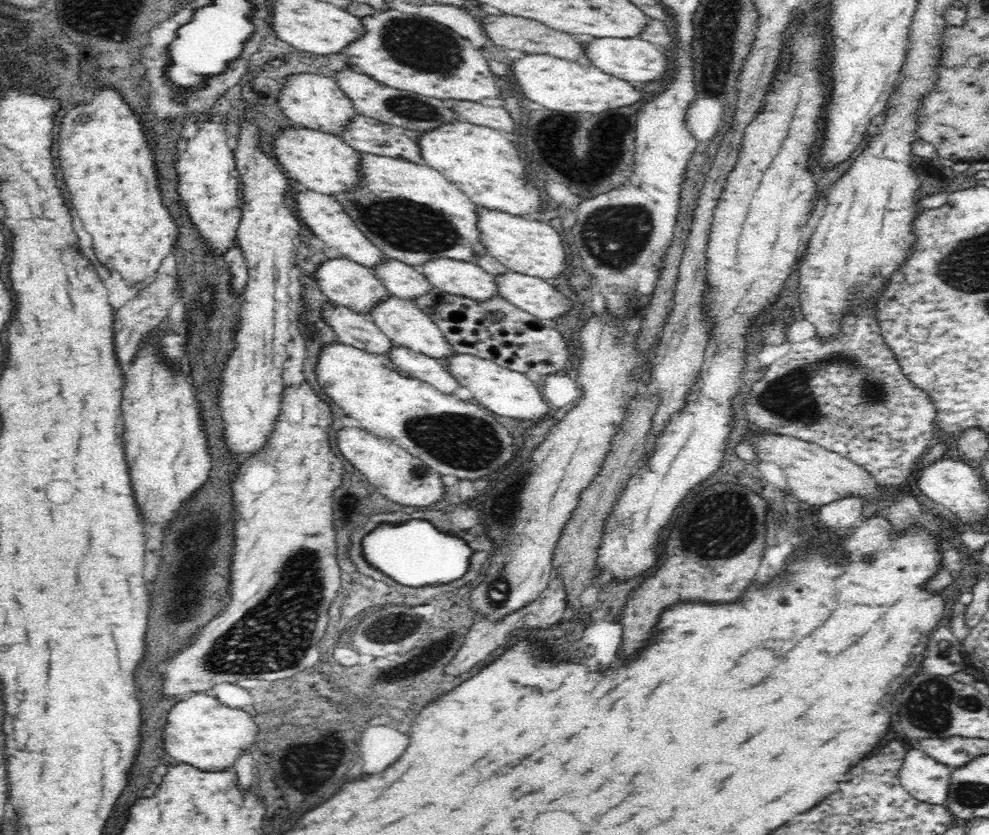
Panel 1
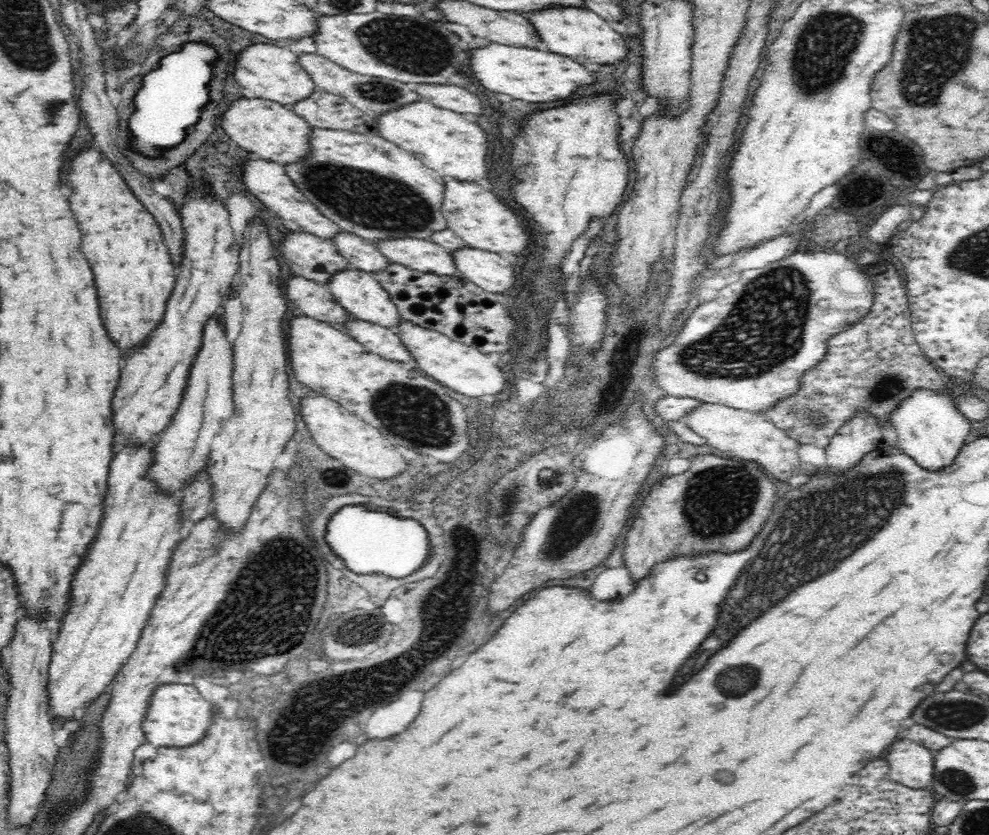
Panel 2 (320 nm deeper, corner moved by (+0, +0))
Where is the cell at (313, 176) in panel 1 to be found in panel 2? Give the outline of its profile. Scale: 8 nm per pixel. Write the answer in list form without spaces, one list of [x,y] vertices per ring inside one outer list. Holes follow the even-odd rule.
[[[239,97],[232,102],[232,106],[228,106],[226,116],[224,116],[224,132],[242,149],[246,149],[250,155],[257,154],[260,159],[275,162],[280,166],[288,166],[288,164],[299,164],[302,160],[308,160],[312,156],[312,132],[314,127],[301,117],[299,113],[288,106],[282,106],[276,102],[264,100],[262,98]]]

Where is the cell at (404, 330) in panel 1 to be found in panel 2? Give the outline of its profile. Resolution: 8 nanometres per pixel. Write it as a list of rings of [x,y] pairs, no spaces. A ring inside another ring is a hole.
[[[348,270],[340,272],[329,284],[330,291],[349,313],[357,320],[379,325],[380,327],[398,330],[405,324],[405,319],[398,311],[398,305],[392,300],[391,294],[371,276],[370,273]]]

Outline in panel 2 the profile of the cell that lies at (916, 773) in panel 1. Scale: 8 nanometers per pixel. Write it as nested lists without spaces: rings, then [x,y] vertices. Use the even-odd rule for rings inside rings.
[[[898,740],[888,752],[891,780],[912,789],[930,789],[935,781],[935,754],[916,742]]]

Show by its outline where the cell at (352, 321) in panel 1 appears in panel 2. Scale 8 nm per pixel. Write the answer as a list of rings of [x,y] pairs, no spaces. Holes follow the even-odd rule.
[[[294,276],[285,282],[288,299],[294,303],[292,314],[315,319],[332,326],[350,323],[350,313],[336,300],[328,285],[316,284]]]

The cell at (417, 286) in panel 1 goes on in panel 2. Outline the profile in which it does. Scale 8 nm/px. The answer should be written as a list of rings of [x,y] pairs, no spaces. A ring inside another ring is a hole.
[[[341,231],[333,243],[341,256],[348,260],[349,270],[366,273],[382,273],[392,262],[378,250],[377,244],[364,240],[355,234]]]

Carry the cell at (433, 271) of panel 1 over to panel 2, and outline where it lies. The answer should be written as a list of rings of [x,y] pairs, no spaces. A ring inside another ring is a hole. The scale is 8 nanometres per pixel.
[[[415,238],[382,240],[377,243],[377,248],[392,263],[412,271],[438,277],[460,276],[457,261],[452,252],[433,243],[432,240],[416,240]]]

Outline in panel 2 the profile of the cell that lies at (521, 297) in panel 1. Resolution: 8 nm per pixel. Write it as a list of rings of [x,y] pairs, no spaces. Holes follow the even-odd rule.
[[[463,248],[452,252],[460,276],[492,295],[512,292],[518,286],[514,266],[506,258],[478,248]]]

